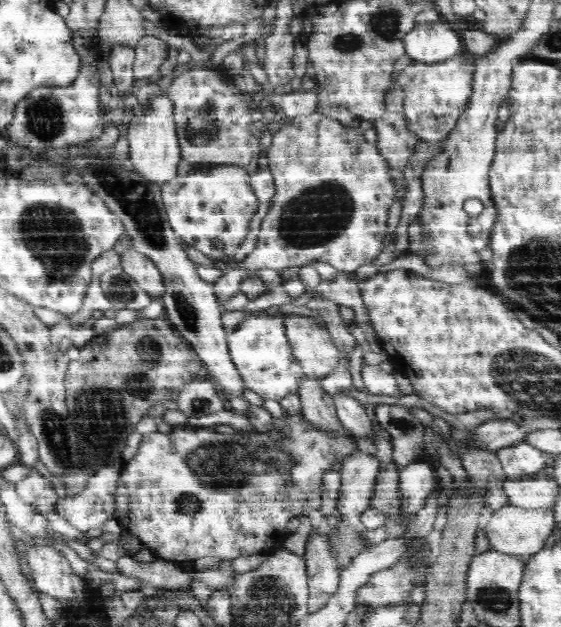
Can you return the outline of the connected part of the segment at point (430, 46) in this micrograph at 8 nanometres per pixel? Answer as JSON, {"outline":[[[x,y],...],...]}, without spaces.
{"outline":[[[443,19],[421,24],[402,39],[407,56],[413,61],[427,64],[453,58],[465,51],[461,33],[451,29],[450,24]]]}

